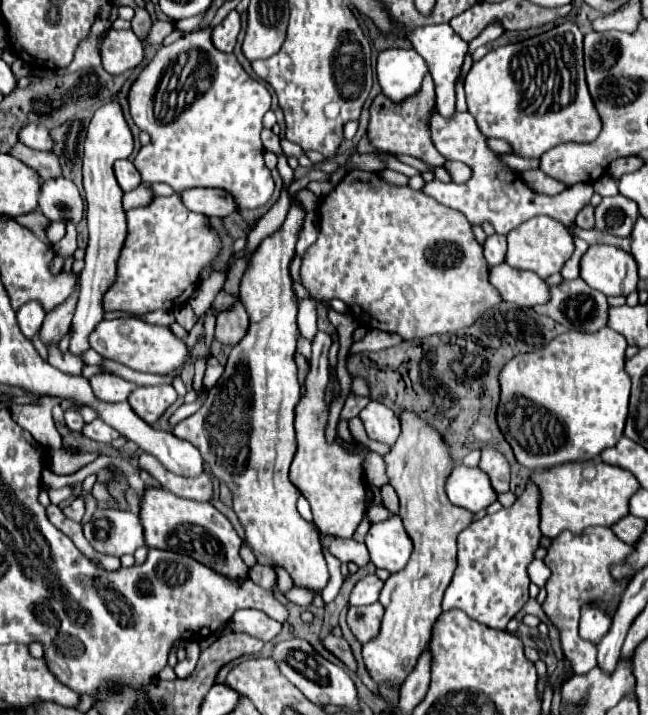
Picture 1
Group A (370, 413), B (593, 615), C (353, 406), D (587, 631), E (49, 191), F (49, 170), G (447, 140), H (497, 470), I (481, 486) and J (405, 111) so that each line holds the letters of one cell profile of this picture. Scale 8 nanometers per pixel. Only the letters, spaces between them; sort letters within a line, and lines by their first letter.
A
B D
C
E
F
G
H
I
J

